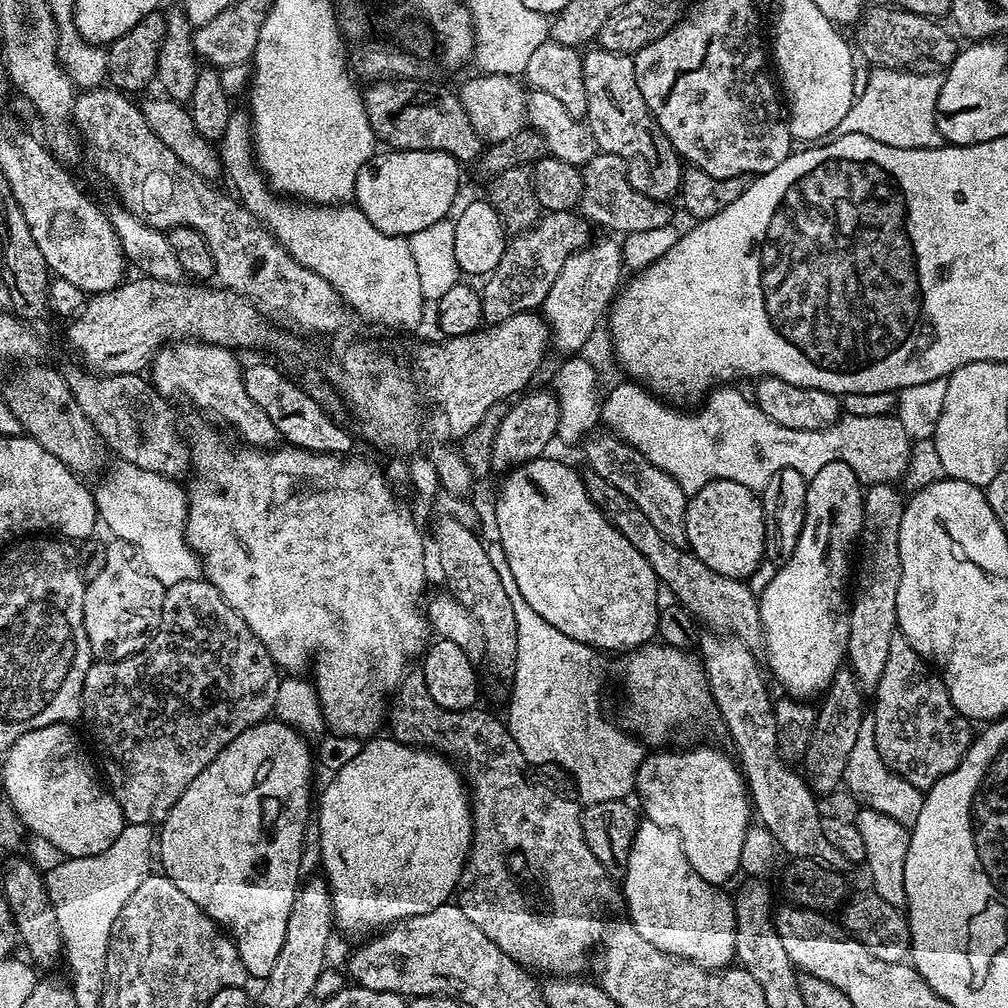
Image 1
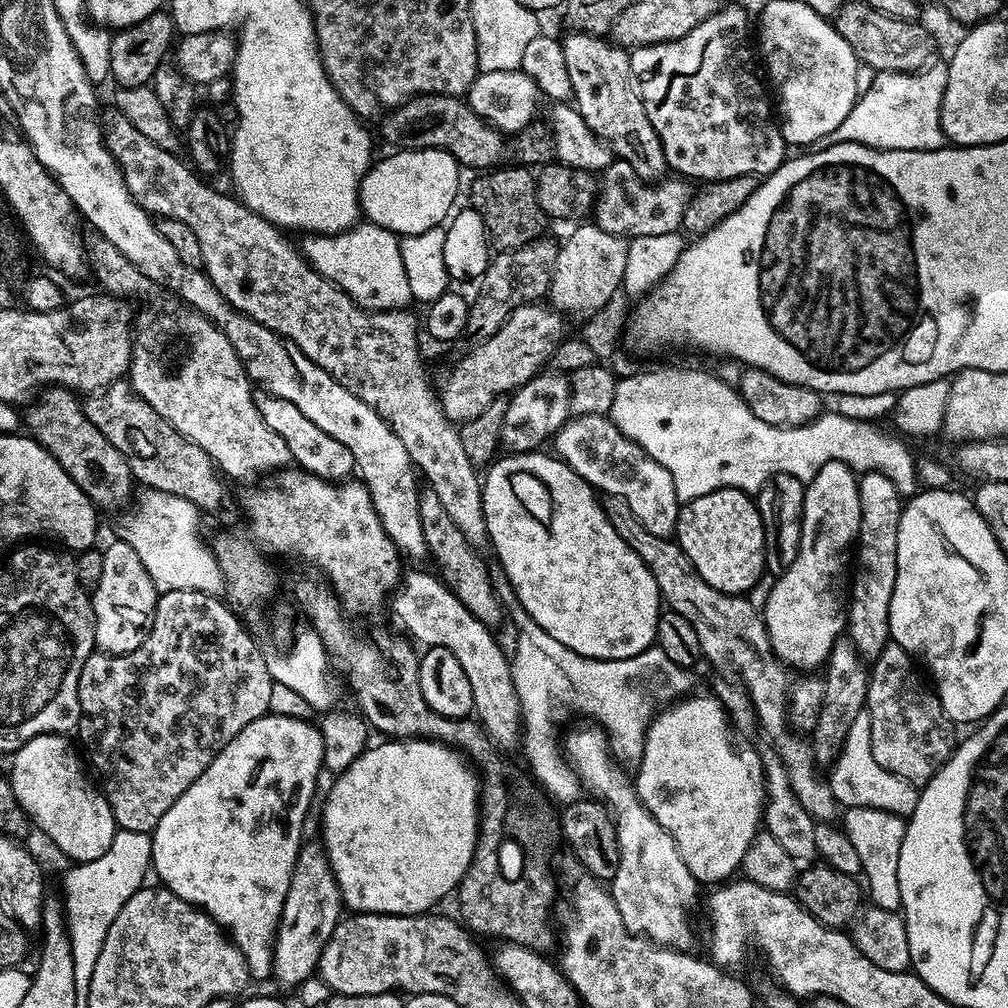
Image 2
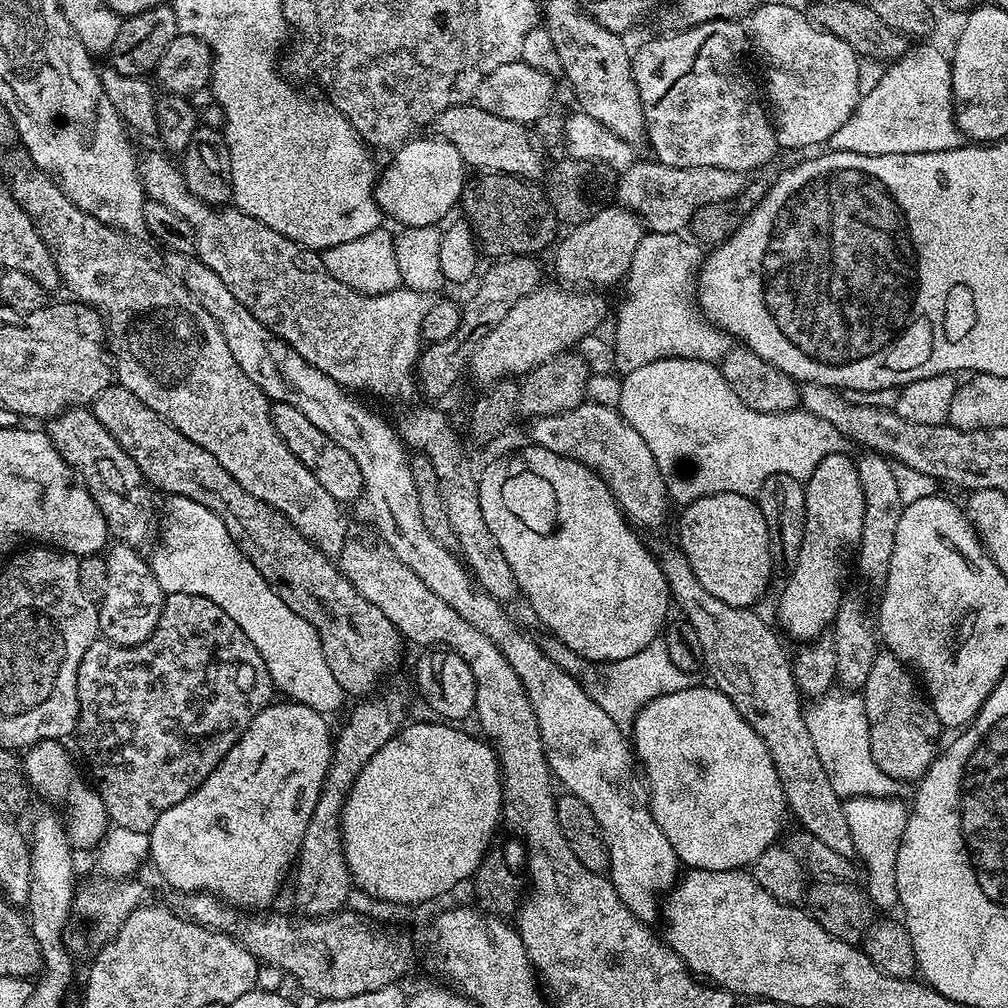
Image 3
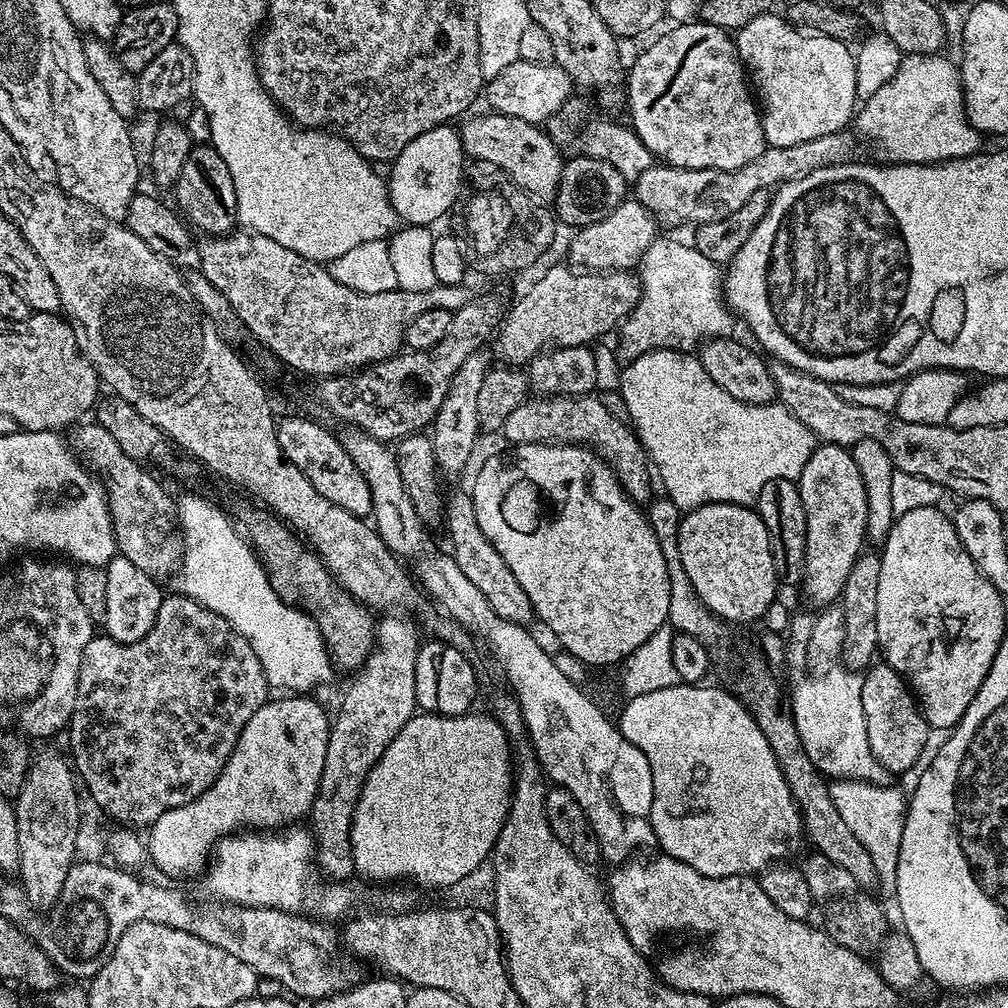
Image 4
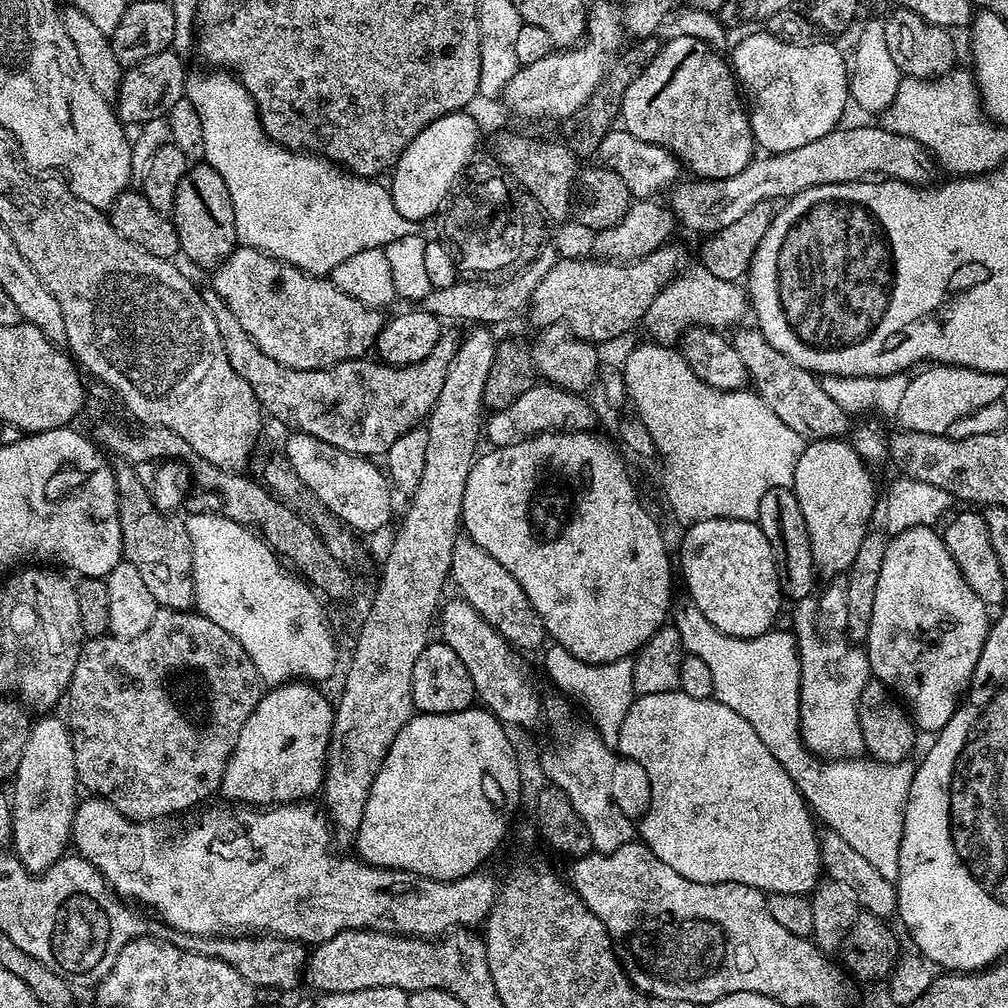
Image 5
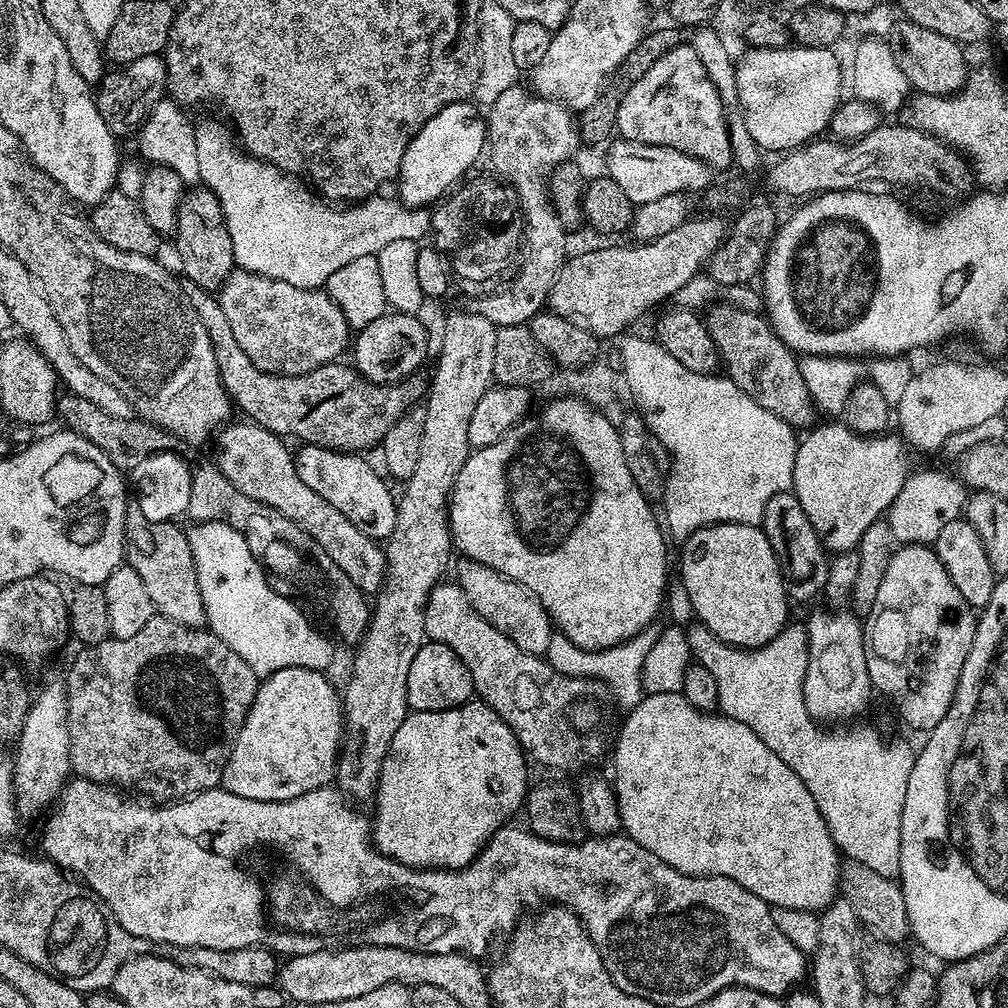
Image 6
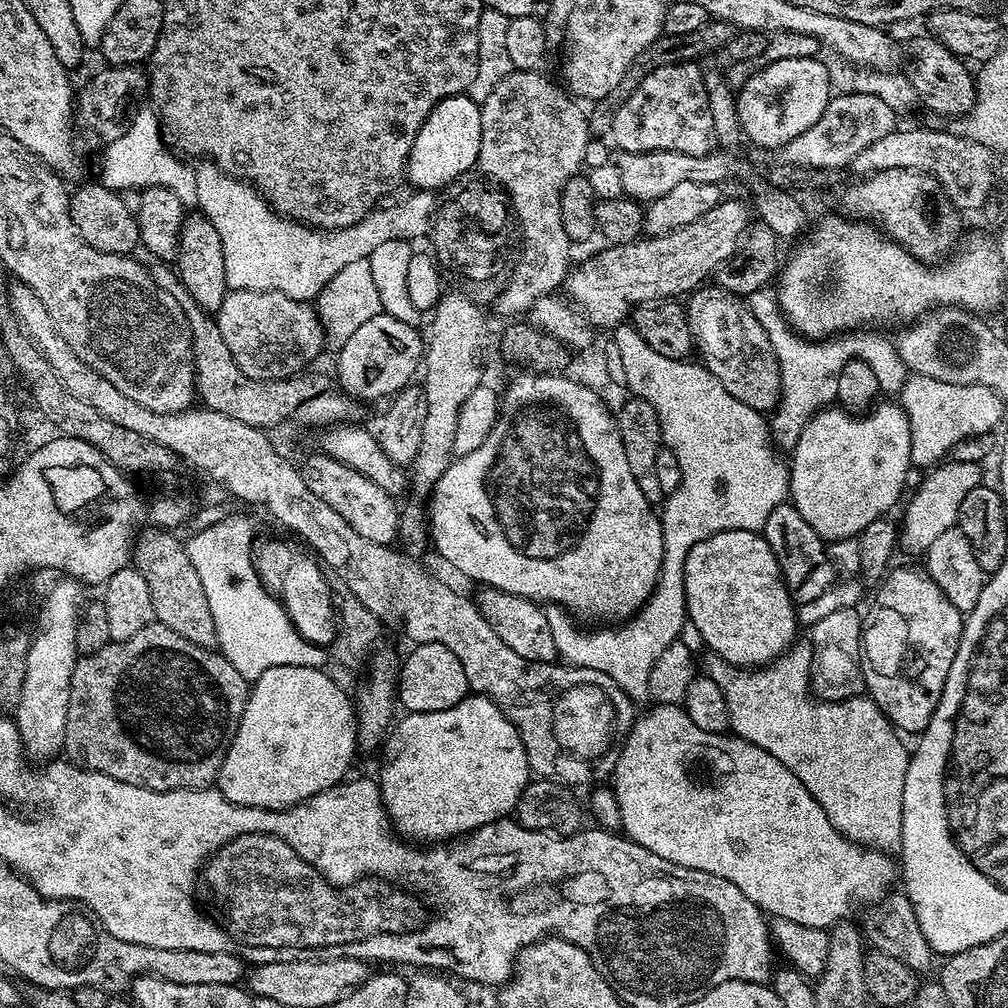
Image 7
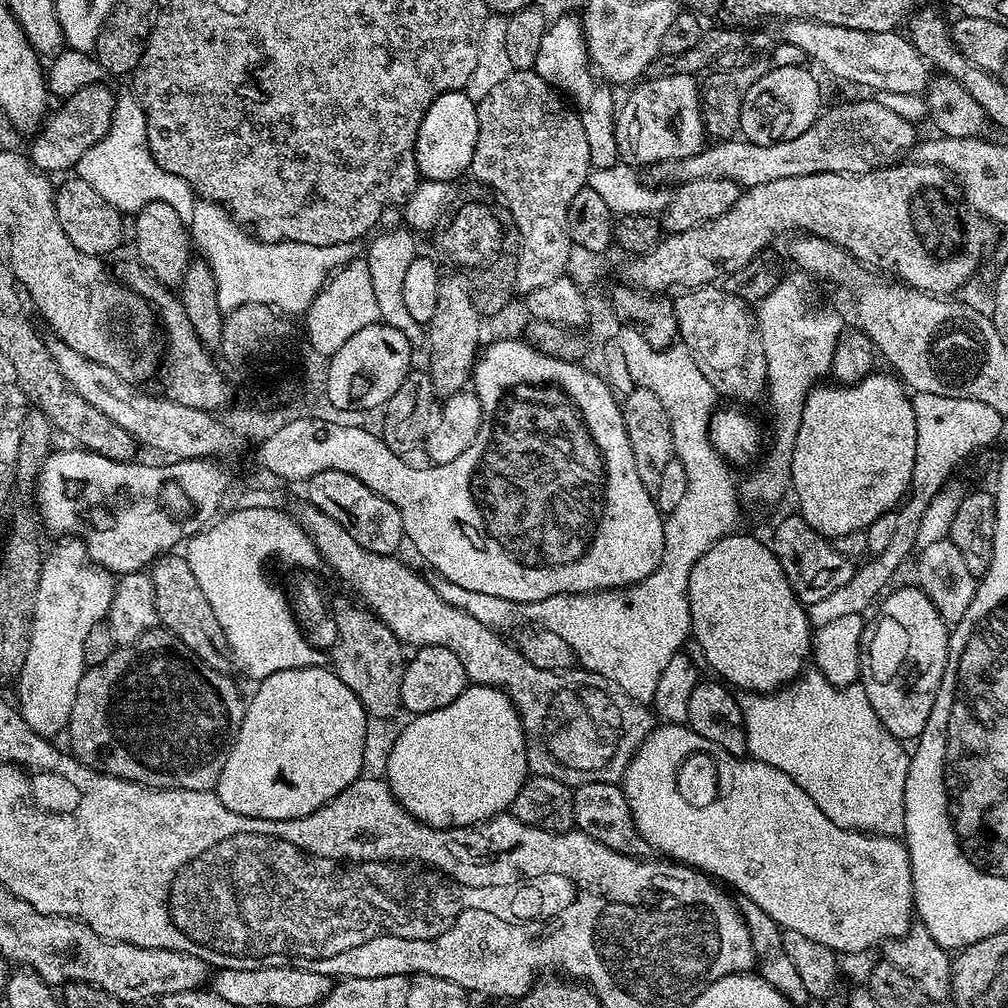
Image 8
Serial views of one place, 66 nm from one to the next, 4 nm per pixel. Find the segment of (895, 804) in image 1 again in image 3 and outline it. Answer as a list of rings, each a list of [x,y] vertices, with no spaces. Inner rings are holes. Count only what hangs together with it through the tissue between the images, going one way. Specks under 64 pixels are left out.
[[[836,688],[809,704],[805,709],[804,721],[834,792],[843,800],[854,797],[899,797],[903,783],[890,778],[874,762],[863,697],[859,693]]]

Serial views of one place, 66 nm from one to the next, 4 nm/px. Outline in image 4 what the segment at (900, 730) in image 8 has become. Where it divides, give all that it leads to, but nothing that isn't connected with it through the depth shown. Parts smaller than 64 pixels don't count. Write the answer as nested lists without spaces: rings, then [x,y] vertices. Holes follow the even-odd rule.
[[[939,507],[923,508],[922,510],[912,510],[908,515],[897,516],[892,523],[890,534],[879,549],[882,574],[878,574],[878,642],[880,643],[878,652],[883,663],[889,664],[912,689],[920,705],[920,710],[924,713],[924,719],[928,722],[929,729],[951,730],[960,721],[962,714],[966,714],[974,694],[978,694],[978,690],[998,654],[1000,644],[1006,638],[1006,632],[1004,632],[1004,604],[1006,604],[1006,600],[1000,595],[1000,591],[978,570],[978,566],[970,558],[970,554],[966,554],[951,519],[947,515],[943,516],[940,511]]]

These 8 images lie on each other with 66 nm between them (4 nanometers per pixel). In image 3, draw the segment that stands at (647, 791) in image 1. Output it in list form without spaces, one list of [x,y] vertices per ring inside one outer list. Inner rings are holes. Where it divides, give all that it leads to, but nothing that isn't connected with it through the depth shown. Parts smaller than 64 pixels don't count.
[[[693,686],[686,690],[678,690],[674,694],[666,694],[651,700],[636,715],[636,719],[632,721],[630,725],[630,740],[634,745],[638,764],[640,760],[641,766],[644,767],[644,776],[648,779],[648,796],[652,799],[652,804],[650,803],[652,817],[658,822],[662,834],[666,834],[670,846],[674,846],[677,861],[681,865],[688,864],[684,866],[689,869],[701,868],[707,872],[735,872],[747,869],[755,864],[766,849],[773,847],[777,843],[776,835],[780,832],[780,823],[783,822],[784,816],[786,817],[784,791],[778,782],[778,770],[774,770],[774,762],[770,758],[770,750],[766,750],[766,742],[762,742],[762,738],[758,738],[756,731],[749,726],[746,718],[742,718],[742,714],[738,714],[734,702],[730,702],[730,698],[726,698],[726,694],[722,694],[714,686],[707,687],[699,688],[699,686]]]

